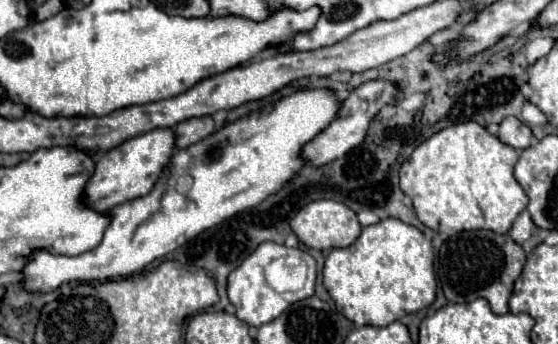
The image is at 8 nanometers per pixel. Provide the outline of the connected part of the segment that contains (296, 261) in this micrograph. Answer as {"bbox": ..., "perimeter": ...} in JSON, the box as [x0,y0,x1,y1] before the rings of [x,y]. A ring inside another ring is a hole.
{"bbox":[227,243,317,327],"perimeter":[[[261,243],[261,247],[257,247],[257,251],[253,251],[253,255],[249,255],[249,259],[245,259],[245,263],[241,263],[227,279],[227,293],[229,293],[229,299],[231,303],[235,305],[237,309],[237,317],[253,327],[259,327],[263,323],[269,323],[273,321],[275,317],[279,317],[291,303],[295,301],[301,301],[305,297],[311,297],[315,293],[315,277],[317,277],[317,271],[315,271],[315,259],[307,253],[301,253],[299,249],[287,249],[283,245],[275,245],[275,243]],[[277,257],[283,257],[285,263],[289,267],[295,267],[299,269],[301,265],[305,267],[305,273],[303,273],[303,285],[297,289],[297,291],[275,291],[269,287],[267,279],[265,279],[265,267],[277,259]]]}

